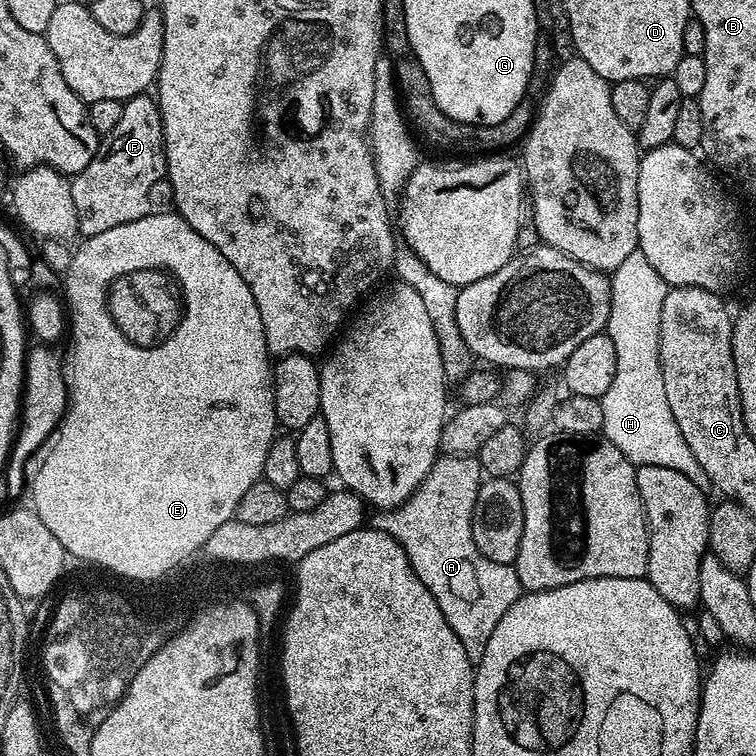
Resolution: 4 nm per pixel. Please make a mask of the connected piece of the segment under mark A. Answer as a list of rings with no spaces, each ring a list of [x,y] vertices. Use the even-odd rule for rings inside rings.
[[[441,454],[410,498],[396,508],[381,511],[374,520],[374,527],[390,534],[406,550],[414,574],[434,594],[434,602],[446,614],[450,630],[458,634],[458,642],[466,646],[466,654],[473,662],[480,661],[494,626],[502,622],[502,614],[522,594],[515,567],[490,562],[474,546],[472,511],[481,483],[482,469],[476,456]]]

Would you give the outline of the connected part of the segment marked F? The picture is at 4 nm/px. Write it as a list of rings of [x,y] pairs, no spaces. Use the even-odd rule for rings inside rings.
[[[148,94],[131,96],[124,101],[118,126],[102,137],[100,149],[94,154],[90,166],[71,177],[74,210],[78,210],[79,235],[87,238],[102,234],[102,230],[110,230],[113,226],[122,226],[148,215],[153,207],[152,191],[165,176],[164,127],[160,121],[160,105]]]

